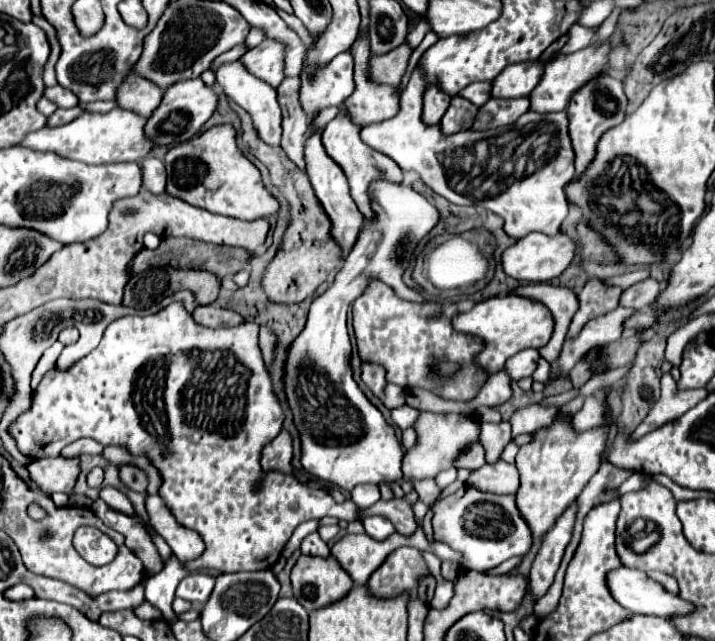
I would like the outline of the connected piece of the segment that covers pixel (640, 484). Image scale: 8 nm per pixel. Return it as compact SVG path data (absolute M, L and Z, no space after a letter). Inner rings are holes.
M634 473L634 475L630 475L630 477L622 483L622 487L618 489L618 493L624 495L624 493L630 493L630 491L640 491L640 489L644 489L644 487L648 485L648 481L650 481L648 475L644 475L644 473Z

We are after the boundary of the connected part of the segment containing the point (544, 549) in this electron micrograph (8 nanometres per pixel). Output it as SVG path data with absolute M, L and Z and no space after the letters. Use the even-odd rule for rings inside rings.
M572 503L564 511L564 515L560 515L556 525L544 535L542 547L538 549L536 559L532 563L532 569L530 569L530 593L532 593L534 601L544 597L548 587L554 581L554 575L560 567L564 549L572 537L576 513L578 513L578 503Z

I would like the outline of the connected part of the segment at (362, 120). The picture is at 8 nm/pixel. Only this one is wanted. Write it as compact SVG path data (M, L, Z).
M360 33L356 43L350 49L354 57L354 81L356 91L344 101L352 113L352 121L358 125L380 123L394 117L400 111L400 93L398 87L376 83L370 77L370 39L368 33Z

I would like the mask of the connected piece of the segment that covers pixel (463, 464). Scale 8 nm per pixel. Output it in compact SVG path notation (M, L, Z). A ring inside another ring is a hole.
M472 443L468 445L468 449L464 449L464 453L460 453L460 457L454 461L456 469L470 469L476 471L480 469L486 461L484 461L484 447L480 443Z

